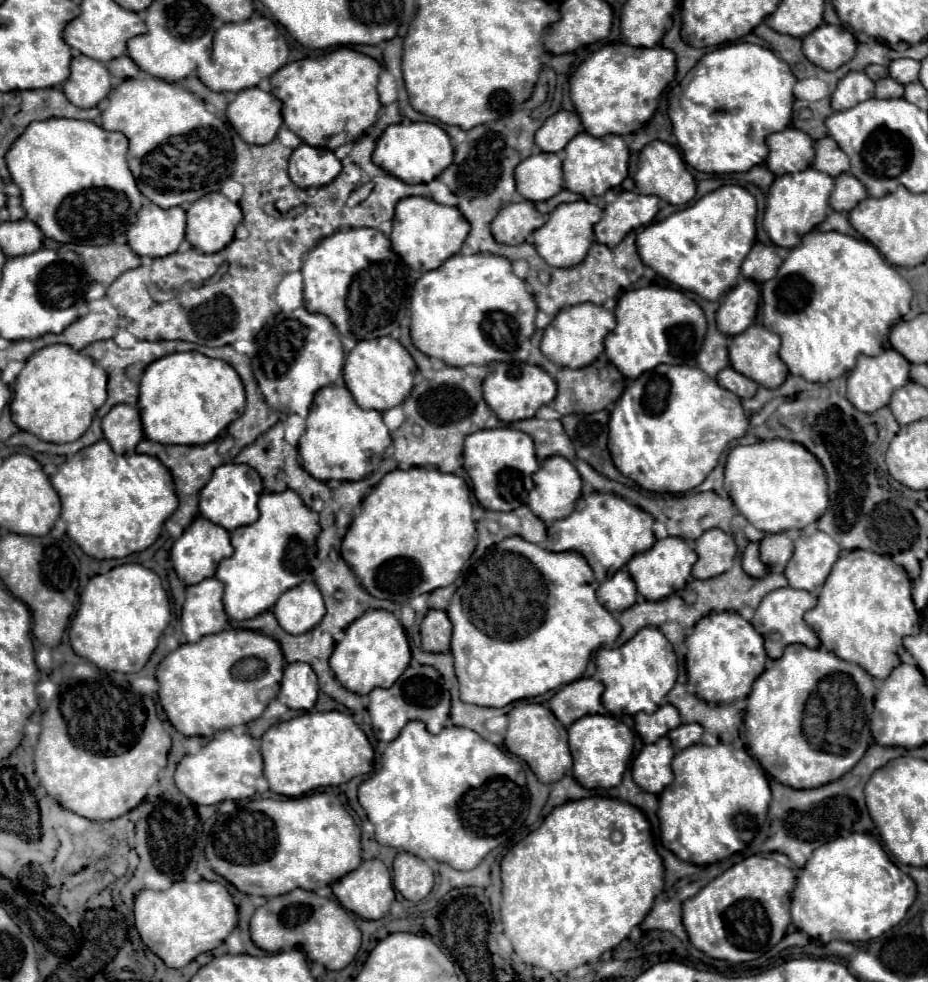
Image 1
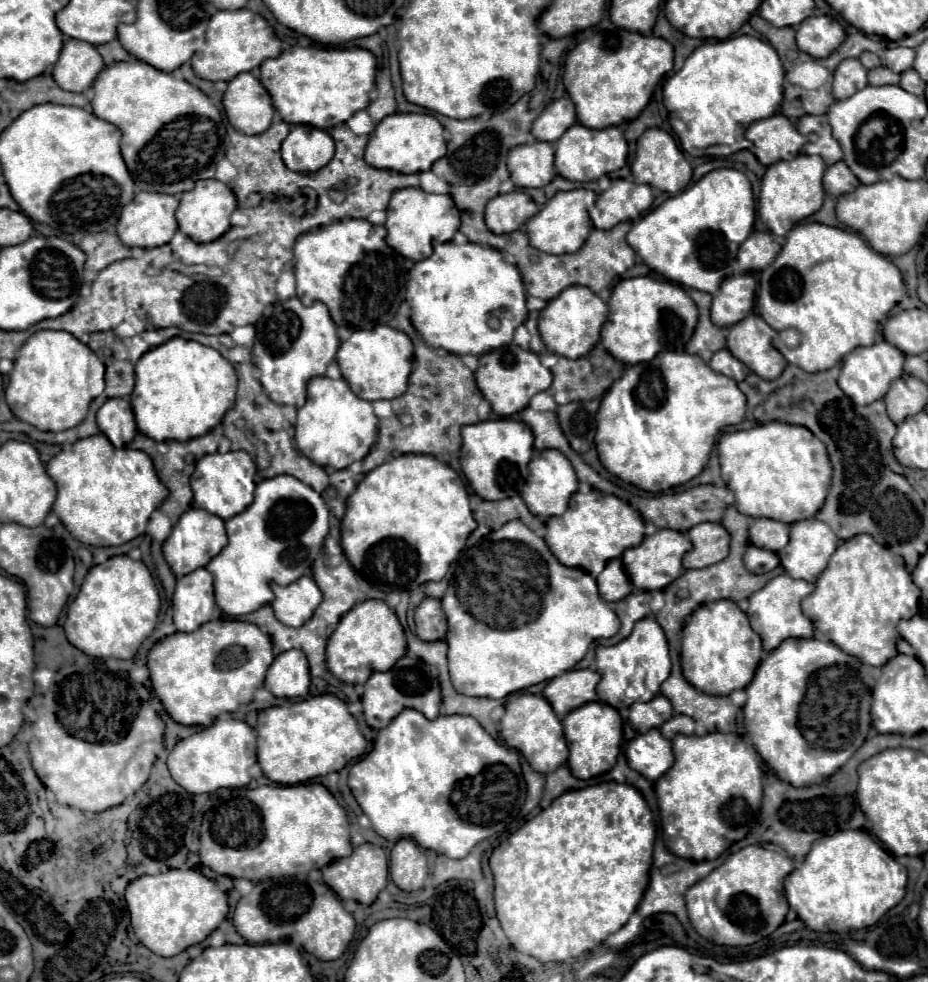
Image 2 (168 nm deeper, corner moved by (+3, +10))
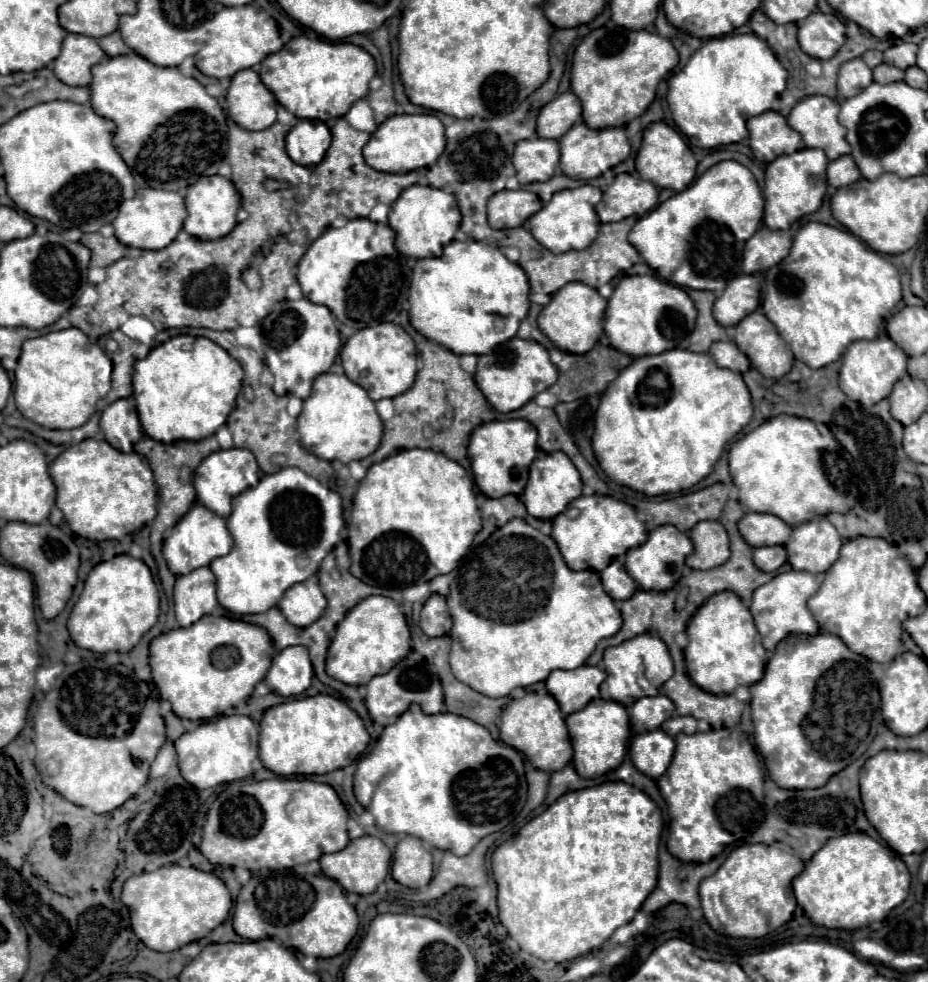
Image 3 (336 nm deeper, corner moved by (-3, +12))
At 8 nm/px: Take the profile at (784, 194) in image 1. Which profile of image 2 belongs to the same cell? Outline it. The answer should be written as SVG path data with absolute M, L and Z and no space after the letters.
M796 155L790 161L778 161L770 165L762 177L762 191L758 197L760 221L774 233L784 237L798 221L810 217L822 207L824 189L822 177L826 163L818 155Z

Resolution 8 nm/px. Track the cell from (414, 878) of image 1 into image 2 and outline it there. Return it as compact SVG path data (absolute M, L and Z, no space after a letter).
M400 839L390 853L390 877L402 891L418 891L428 877L428 863L412 839Z

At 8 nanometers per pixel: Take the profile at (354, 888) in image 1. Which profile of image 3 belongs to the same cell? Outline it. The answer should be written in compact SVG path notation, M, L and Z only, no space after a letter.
M358 837L352 839L350 845L338 853L330 853L330 855L322 855L320 857L320 865L326 877L338 881L348 893L356 893L356 895L370 895L376 891L376 887L386 879L388 869L390 869L390 859L392 853L390 849L384 845L382 839L378 837Z

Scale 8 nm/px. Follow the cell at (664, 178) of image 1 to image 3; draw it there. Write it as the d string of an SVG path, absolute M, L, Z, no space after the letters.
M660 121L660 123L652 123L644 131L642 147L640 147L638 155L636 155L636 169L638 169L638 173L640 173L640 177L644 181L654 183L656 187L682 191L696 177L696 159L694 159L692 151L688 149L686 141L682 139L682 135L676 129L672 129L670 125Z

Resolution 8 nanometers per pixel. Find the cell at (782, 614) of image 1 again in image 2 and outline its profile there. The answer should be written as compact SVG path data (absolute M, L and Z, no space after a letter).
M778 575L772 581L768 581L760 591L750 595L750 607L746 611L752 629L760 635L764 651L776 649L784 639L788 637L812 637L814 625L812 621L802 613L800 601L814 591L814 583L792 579L790 575Z

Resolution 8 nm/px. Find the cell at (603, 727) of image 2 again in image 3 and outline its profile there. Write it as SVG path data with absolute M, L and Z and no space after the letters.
M594 699L584 709L568 715L566 725L574 747L572 765L580 777L584 779L602 777L604 773L616 769L624 761L628 737L630 737L630 723L624 705L618 705L616 701Z

